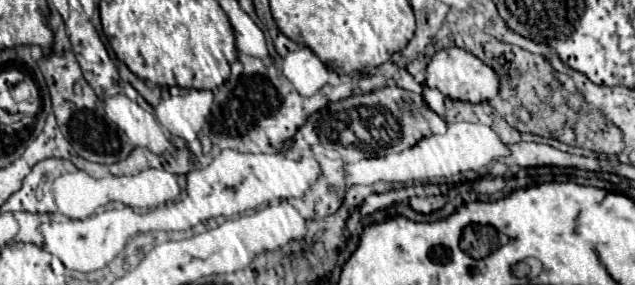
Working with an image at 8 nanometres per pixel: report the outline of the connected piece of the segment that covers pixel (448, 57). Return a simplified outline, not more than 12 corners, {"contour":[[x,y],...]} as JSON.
{"contour":[[460,47],[434,53],[426,85],[452,99],[498,95],[492,67]]}

